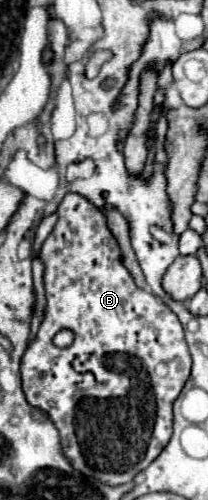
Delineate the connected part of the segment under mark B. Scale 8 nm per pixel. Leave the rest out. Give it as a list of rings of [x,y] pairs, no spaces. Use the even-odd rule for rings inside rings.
[[[67,194],[63,198],[63,202],[59,204],[57,210],[57,224],[53,228],[53,232],[47,236],[47,240],[43,242],[41,250],[39,250],[39,258],[45,266],[43,272],[43,284],[45,284],[45,296],[47,296],[47,310],[45,310],[45,318],[35,334],[35,338],[31,340],[31,344],[27,346],[23,358],[21,358],[21,378],[23,378],[23,392],[27,396],[27,402],[35,408],[41,408],[43,412],[49,414],[49,418],[53,420],[53,424],[57,426],[59,434],[61,434],[61,444],[63,444],[63,452],[69,458],[69,462],[73,464],[75,470],[79,470],[83,476],[87,478],[95,478],[101,480],[103,484],[127,484],[135,478],[137,472],[145,470],[157,456],[159,452],[167,446],[169,438],[171,438],[171,430],[173,430],[173,402],[175,398],[181,394],[189,372],[191,372],[191,356],[189,356],[189,348],[185,344],[185,334],[183,334],[183,326],[177,320],[177,316],[171,312],[171,308],[161,302],[155,294],[145,292],[141,288],[135,286],[133,276],[129,274],[129,270],[123,266],[121,262],[121,248],[113,236],[113,232],[107,228],[107,216],[105,212],[101,212],[93,202],[89,202],[87,198],[83,198],[81,194]],[[61,328],[69,328],[75,332],[75,340],[69,348],[57,348],[53,344],[53,336],[61,330]]]

